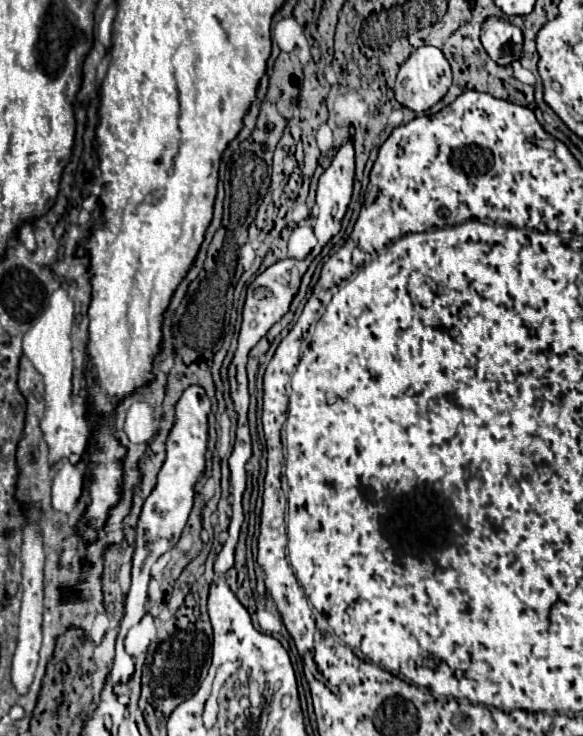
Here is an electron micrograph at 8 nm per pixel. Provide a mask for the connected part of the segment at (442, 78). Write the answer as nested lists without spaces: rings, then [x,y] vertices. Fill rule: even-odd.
[[[421,46],[411,52],[411,56],[401,64],[397,82],[395,82],[395,98],[399,104],[413,112],[425,112],[435,106],[451,86],[451,66],[445,60],[443,52],[435,46]]]

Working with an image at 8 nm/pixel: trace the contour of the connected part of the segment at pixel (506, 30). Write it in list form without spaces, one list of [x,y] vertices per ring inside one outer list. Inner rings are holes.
[[[493,16],[483,22],[481,44],[499,66],[513,64],[521,60],[523,54],[523,34],[505,18]]]

